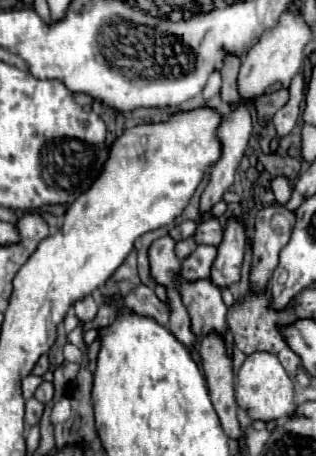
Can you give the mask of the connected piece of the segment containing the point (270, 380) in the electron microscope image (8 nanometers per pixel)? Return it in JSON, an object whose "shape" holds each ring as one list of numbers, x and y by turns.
{"shape":[[253,353,245,359,237,373,235,399,239,409,243,409,253,421,271,421,295,411,293,403,293,379,285,373,279,359,271,353]]}

